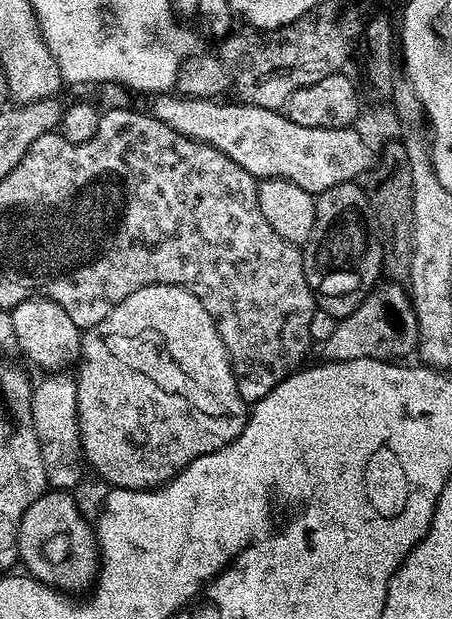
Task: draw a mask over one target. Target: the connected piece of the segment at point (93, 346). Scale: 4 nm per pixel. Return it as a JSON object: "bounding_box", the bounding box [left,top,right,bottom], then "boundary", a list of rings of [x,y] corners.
{"bounding_box":[77,284,248,488],"boundary":[[[178,284],[144,286],[113,305],[99,324],[94,324],[81,333],[80,363],[77,368],[78,433],[82,439],[82,455],[85,463],[89,467],[91,464],[107,480],[107,485],[115,488],[156,488],[160,484],[167,484],[176,473],[184,470],[184,466],[188,466],[196,458],[204,454],[212,454],[228,442],[232,442],[246,425],[248,405],[238,393],[236,378],[230,368],[230,355],[220,338],[216,322],[212,314],[204,310],[204,302],[200,302],[196,294],[192,294],[187,288],[182,288]]]}

